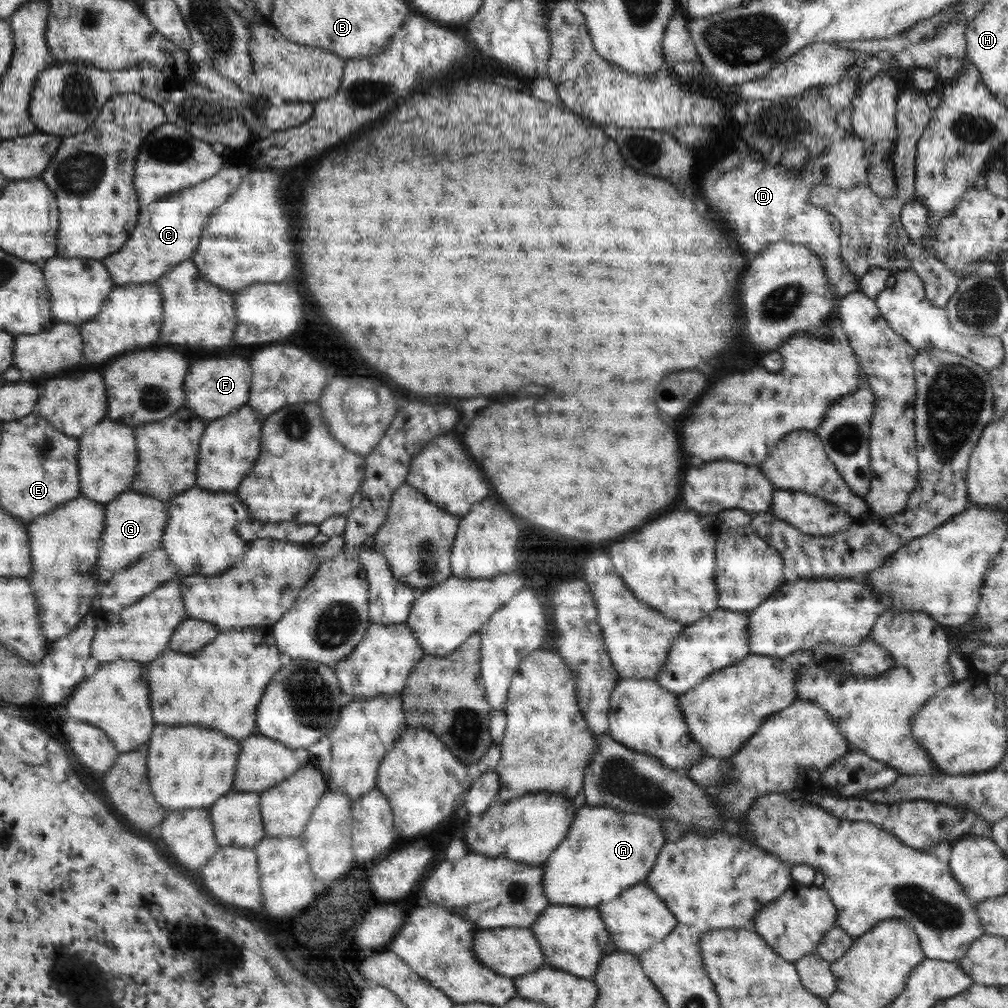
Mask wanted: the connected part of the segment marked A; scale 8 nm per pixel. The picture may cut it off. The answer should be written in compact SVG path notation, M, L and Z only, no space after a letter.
M584 804L574 811L565 839L544 860L542 868L541 892L548 904L566 904L578 907L595 907L609 902L626 889L646 879L664 843L661 823L646 816L622 812L618 805L606 806Z

